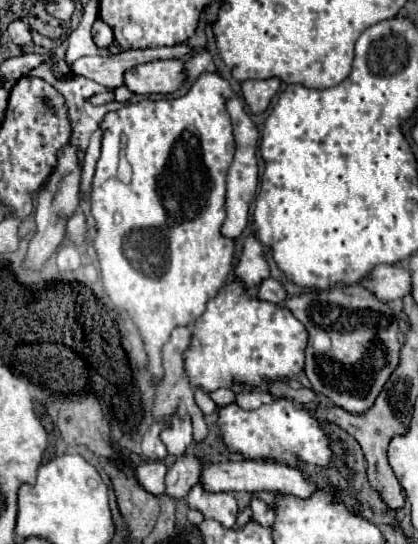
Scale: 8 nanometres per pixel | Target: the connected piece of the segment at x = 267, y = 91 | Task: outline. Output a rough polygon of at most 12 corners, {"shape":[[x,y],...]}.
{"shape":[[279,78],[245,80],[243,98],[253,114],[263,114],[279,92]]}

